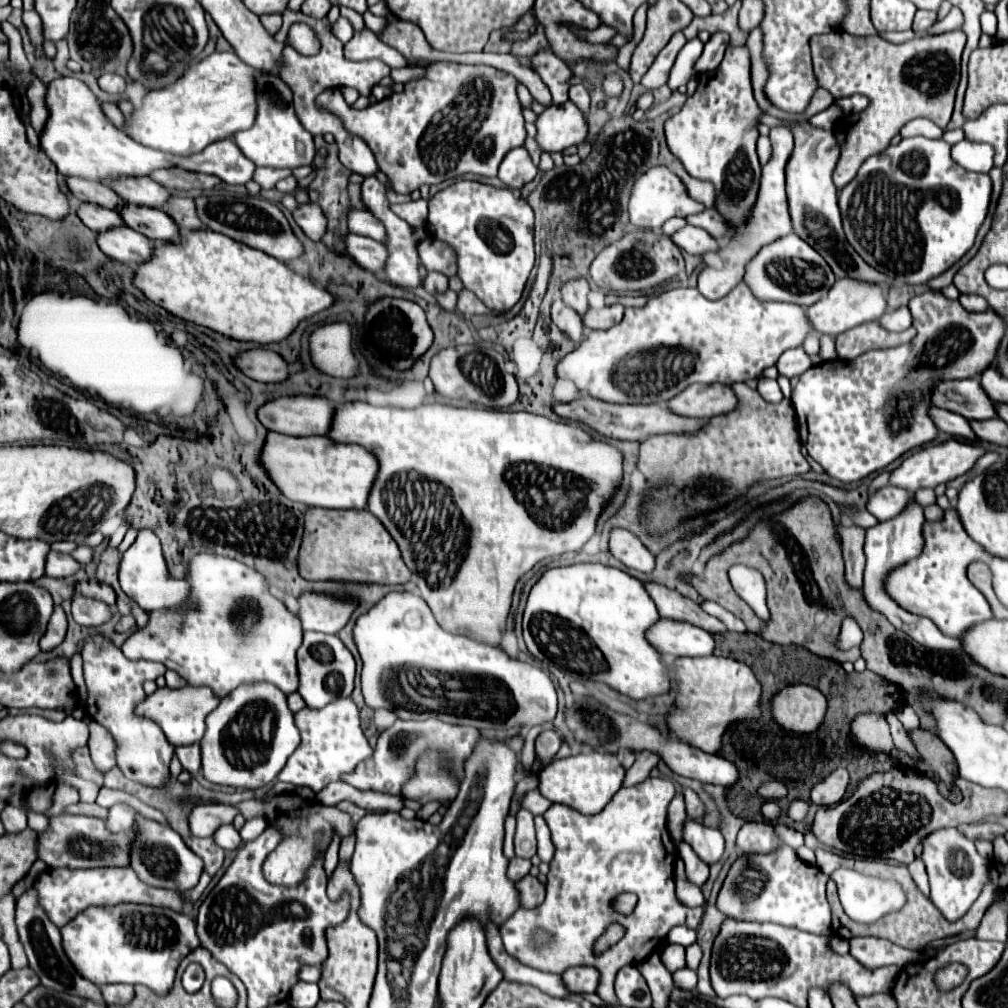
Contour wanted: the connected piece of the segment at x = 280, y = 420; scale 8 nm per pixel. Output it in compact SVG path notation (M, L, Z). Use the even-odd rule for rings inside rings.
M280 397L258 409L258 419L268 431L310 437L328 435L336 407L324 397Z

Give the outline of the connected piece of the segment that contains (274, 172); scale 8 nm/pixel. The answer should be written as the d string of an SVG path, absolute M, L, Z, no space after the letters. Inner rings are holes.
M256 167L254 171L254 181L262 187L262 189L272 189L276 185L276 181L288 177L292 171L290 169L272 169L272 167Z

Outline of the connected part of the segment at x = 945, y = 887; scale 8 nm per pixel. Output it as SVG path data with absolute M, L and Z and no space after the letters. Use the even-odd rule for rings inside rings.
M940 829L936 833L930 833L922 843L924 843L922 861L926 865L932 889L930 899L946 919L956 921L970 909L970 905L978 899L978 895L990 881L988 871L992 867L992 861L982 857L976 851L974 841L966 839L962 833L958 833L958 829Z

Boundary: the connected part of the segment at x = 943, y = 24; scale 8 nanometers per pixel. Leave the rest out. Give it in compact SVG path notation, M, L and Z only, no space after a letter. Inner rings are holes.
M952 7L950 13L938 21L938 23L934 23L934 29L928 31L928 33L945 33L956 30L962 25L962 21L964 21L964 19L962 19L962 11L960 11L958 7Z

